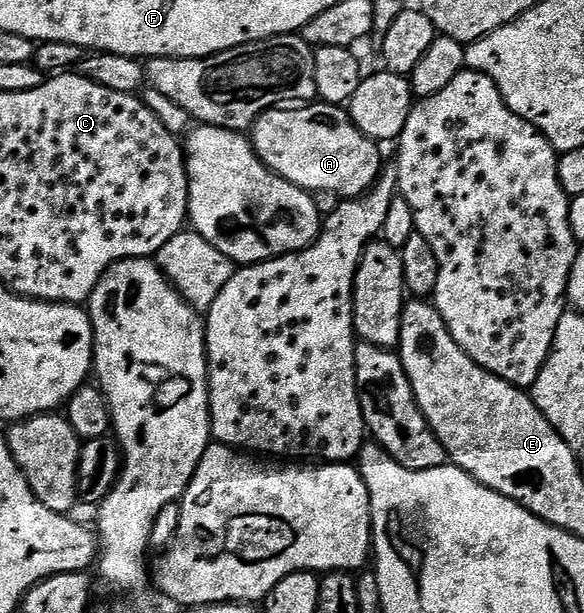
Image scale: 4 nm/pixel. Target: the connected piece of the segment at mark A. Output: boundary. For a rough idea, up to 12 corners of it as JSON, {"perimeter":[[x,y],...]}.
{"perimeter":[[337,104],[264,112],[250,130],[270,171],[313,193],[363,196],[379,145]]}

